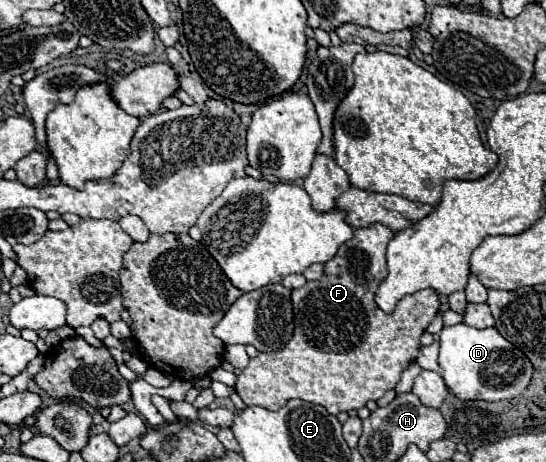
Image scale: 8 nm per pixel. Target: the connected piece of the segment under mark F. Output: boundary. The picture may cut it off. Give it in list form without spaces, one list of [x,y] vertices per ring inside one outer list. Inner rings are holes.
[[[384,225],[356,229],[354,237],[346,241],[334,259],[326,263],[324,277],[320,281],[308,281],[302,289],[292,291],[296,323],[292,339],[276,353],[258,353],[238,375],[234,389],[246,405],[260,405],[264,409],[276,411],[290,399],[302,399],[322,405],[330,415],[338,415],[340,411],[360,409],[370,399],[378,401],[386,391],[396,387],[400,373],[416,359],[420,349],[420,335],[438,313],[440,301],[432,289],[426,289],[410,297],[402,297],[392,313],[382,313],[382,309],[374,305],[374,289],[386,275],[386,245],[392,237],[394,233]]]

